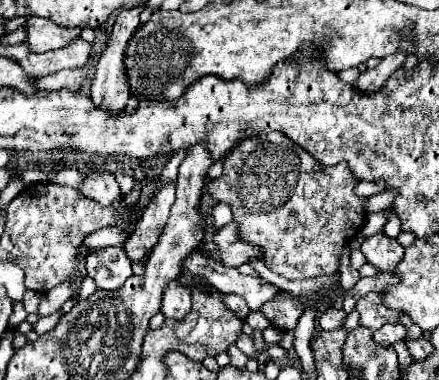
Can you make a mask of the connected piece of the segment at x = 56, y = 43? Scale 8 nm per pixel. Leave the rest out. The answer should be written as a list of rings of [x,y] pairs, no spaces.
[[[29,18],[29,34],[27,34],[27,44],[31,52],[47,52],[47,50],[57,50],[67,46],[71,38],[79,38],[81,30],[79,28],[63,28],[55,26],[55,22],[45,20],[45,18]]]

